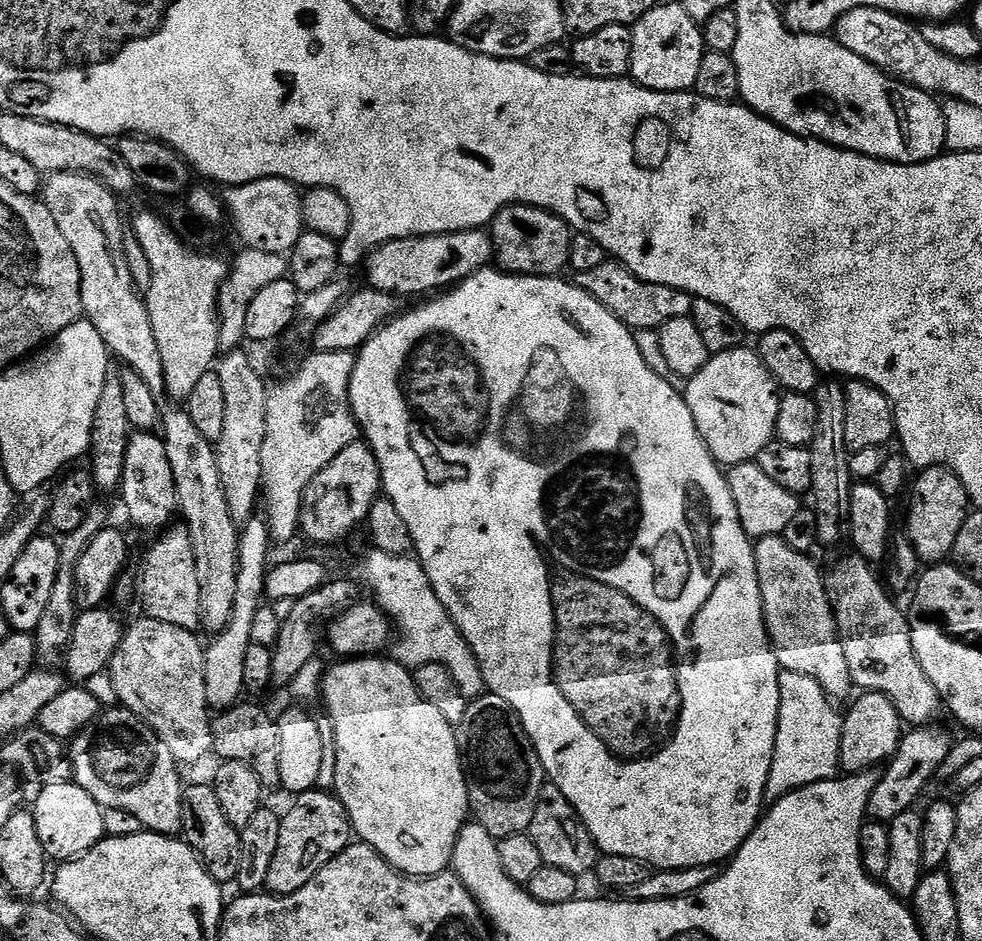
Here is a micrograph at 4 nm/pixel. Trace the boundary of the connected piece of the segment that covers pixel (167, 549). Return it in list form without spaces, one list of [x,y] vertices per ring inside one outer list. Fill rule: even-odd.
[[[172,526],[148,552],[144,560],[144,577],[138,580],[138,600],[144,603],[143,615],[150,620],[170,622],[187,632],[200,628],[202,590],[198,586],[198,566],[187,527]],[[140,584],[140,588],[139,588]]]

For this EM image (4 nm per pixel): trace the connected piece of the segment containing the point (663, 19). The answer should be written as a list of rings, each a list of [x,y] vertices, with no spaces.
[[[662,2],[631,25],[634,38],[631,79],[655,92],[686,92],[695,89],[698,70],[706,53],[701,25],[678,2]]]

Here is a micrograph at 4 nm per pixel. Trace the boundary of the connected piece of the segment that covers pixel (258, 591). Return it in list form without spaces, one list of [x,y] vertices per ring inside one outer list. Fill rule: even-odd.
[[[253,518],[243,525],[240,532],[240,569],[238,570],[238,594],[234,598],[234,614],[226,626],[215,637],[211,645],[207,645],[204,653],[204,673],[206,674],[206,698],[212,710],[232,708],[241,703],[245,695],[242,682],[242,669],[246,667],[246,650],[253,644],[250,626],[254,626],[254,614],[262,606],[264,595],[264,577],[270,567],[268,547],[273,547],[272,533],[268,531],[263,519]]]

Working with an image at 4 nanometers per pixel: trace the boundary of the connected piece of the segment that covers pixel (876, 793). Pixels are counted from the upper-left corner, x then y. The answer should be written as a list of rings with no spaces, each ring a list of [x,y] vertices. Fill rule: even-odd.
[[[925,726],[905,731],[900,738],[896,755],[887,761],[878,786],[874,786],[872,798],[868,805],[867,815],[876,822],[887,822],[898,818],[898,814],[913,811],[916,799],[924,792],[924,787],[933,779],[937,779],[942,762],[946,762],[946,754],[950,754],[954,743],[944,728]]]

